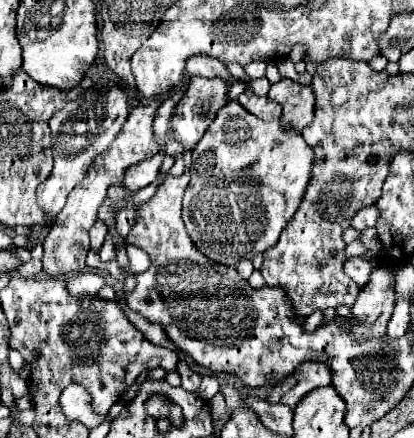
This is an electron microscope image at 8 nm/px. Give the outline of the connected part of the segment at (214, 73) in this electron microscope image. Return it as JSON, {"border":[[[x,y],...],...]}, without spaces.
{"border":[[[192,56],[186,62],[186,72],[190,76],[204,76],[204,78],[222,78],[230,82],[230,72],[220,60],[214,60],[210,56]]]}

